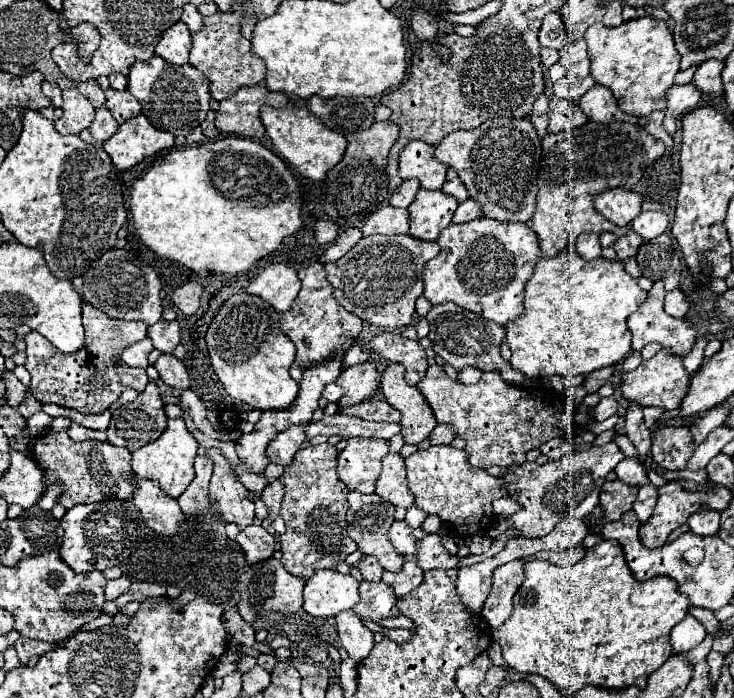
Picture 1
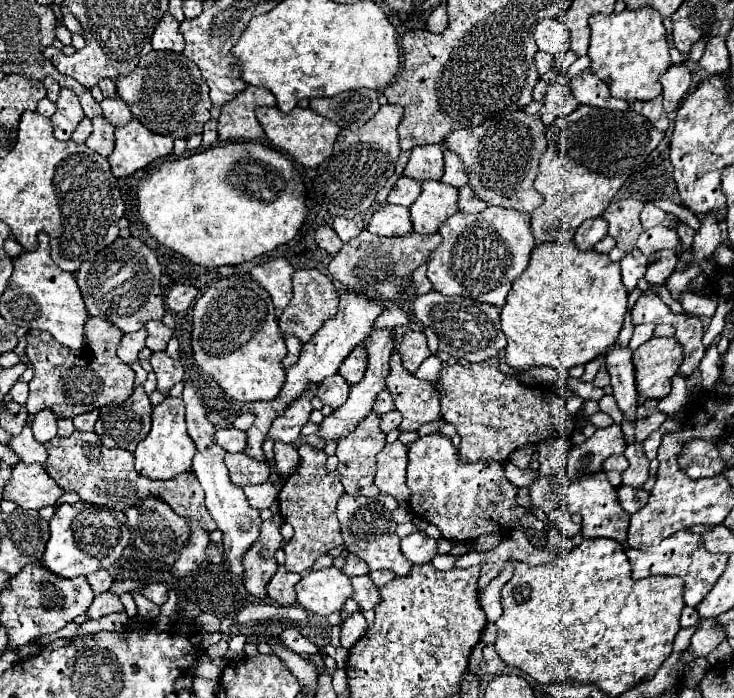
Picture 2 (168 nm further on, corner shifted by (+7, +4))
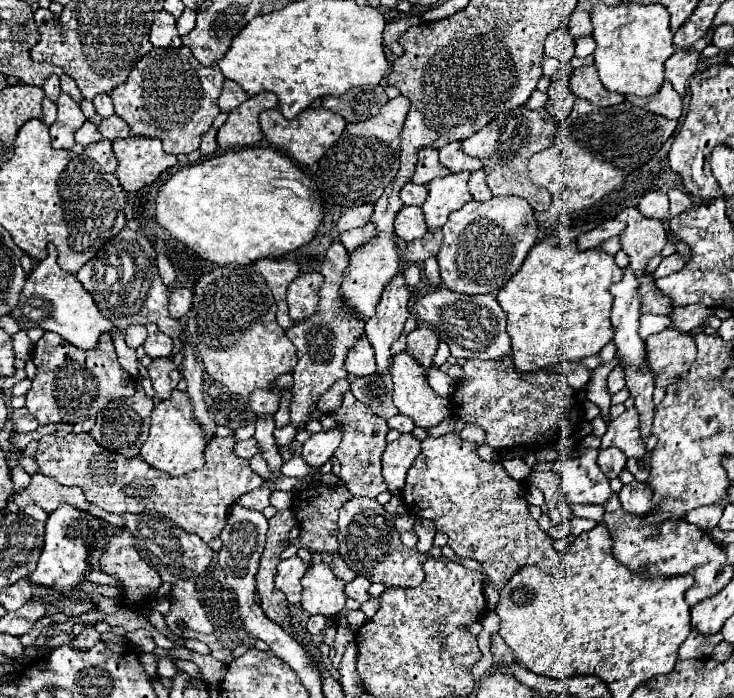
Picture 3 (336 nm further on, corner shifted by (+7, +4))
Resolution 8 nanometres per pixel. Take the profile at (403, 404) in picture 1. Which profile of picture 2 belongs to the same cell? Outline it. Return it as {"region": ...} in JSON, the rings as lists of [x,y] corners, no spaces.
{"region":[[[394,351],[390,357],[390,373],[386,377],[386,387],[392,393],[396,409],[402,413],[402,423],[398,427],[404,431],[418,431],[422,425],[440,421],[440,399],[436,389],[428,381],[420,381],[408,371],[404,371],[400,355]]]}

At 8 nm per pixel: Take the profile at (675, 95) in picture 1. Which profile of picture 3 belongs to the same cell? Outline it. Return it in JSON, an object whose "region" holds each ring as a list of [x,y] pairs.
{"region":[[[682,47],[682,49],[676,49],[674,55],[666,61],[666,79],[674,85],[674,89],[682,97],[686,95],[690,77],[696,73],[698,59],[700,59],[698,51],[690,51],[690,49]]]}

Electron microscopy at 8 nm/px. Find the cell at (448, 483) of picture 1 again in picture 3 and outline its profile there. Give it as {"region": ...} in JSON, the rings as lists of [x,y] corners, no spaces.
{"region":[[[456,431],[442,437],[426,437],[402,489],[408,511],[414,517],[430,519],[438,531],[446,533],[448,547],[458,557],[482,563],[484,581],[498,591],[524,565],[554,573],[562,555],[538,527],[538,521],[530,517],[524,485],[512,479],[500,461],[482,461],[476,447],[476,443],[464,441]]]}

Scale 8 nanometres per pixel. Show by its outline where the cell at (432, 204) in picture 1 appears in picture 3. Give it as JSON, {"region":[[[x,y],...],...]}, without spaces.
{"region":[[[450,173],[446,177],[436,177],[428,183],[428,199],[422,205],[428,229],[438,229],[448,221],[448,215],[460,209],[472,199],[468,191],[470,173]]]}

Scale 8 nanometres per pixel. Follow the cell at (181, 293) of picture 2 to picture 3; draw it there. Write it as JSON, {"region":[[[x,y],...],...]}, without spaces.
{"region":[[[186,287],[174,289],[170,293],[170,317],[180,319],[192,307],[192,291]]]}

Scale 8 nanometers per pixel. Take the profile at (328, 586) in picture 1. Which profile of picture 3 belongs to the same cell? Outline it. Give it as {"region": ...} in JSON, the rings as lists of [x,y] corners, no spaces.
{"region":[[[326,563],[310,565],[302,577],[302,609],[310,615],[334,617],[344,609],[344,581],[336,579]]]}

